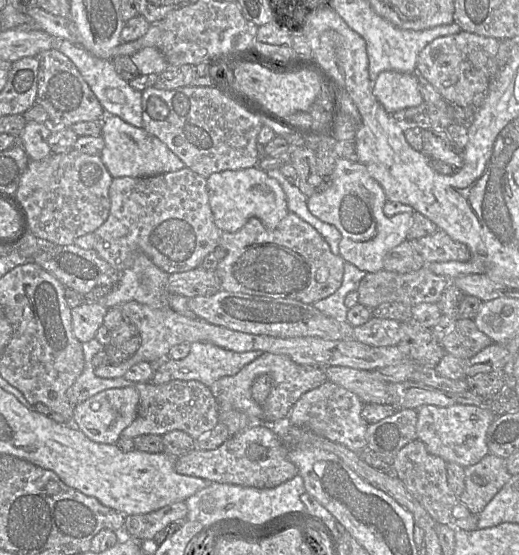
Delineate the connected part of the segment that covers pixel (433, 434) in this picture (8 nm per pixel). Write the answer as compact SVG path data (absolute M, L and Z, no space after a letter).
M455 403L447 407L424 405L417 409L417 439L422 441L428 452L466 468L478 463L488 454L487 431L496 415L488 406Z

